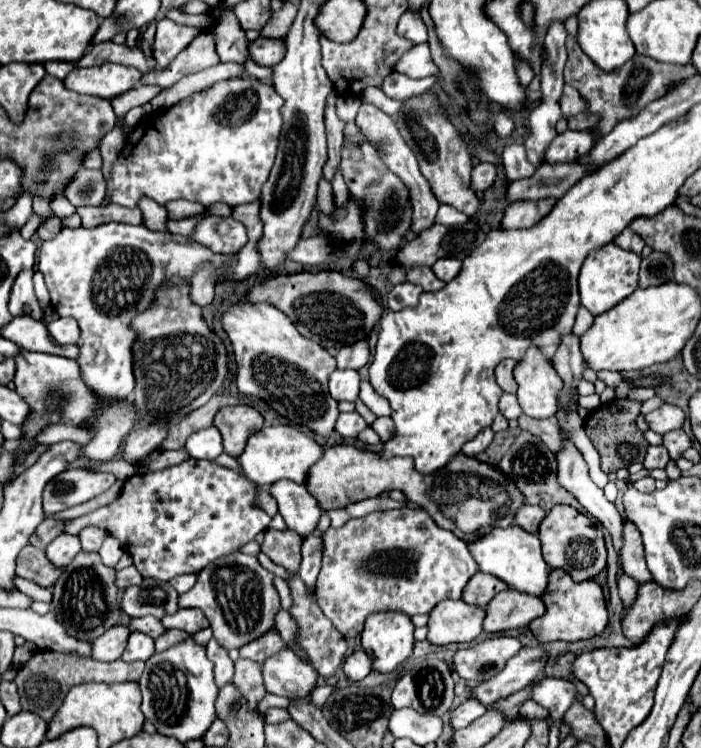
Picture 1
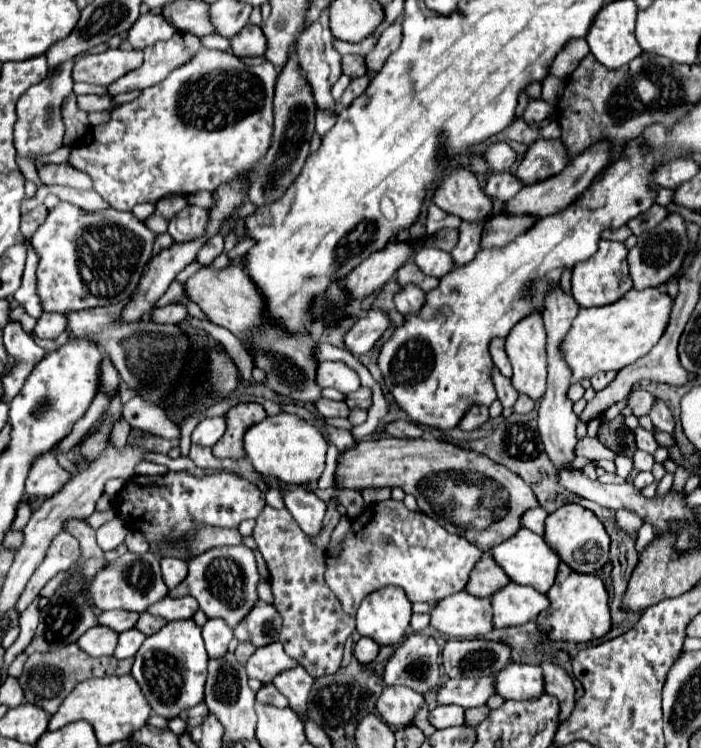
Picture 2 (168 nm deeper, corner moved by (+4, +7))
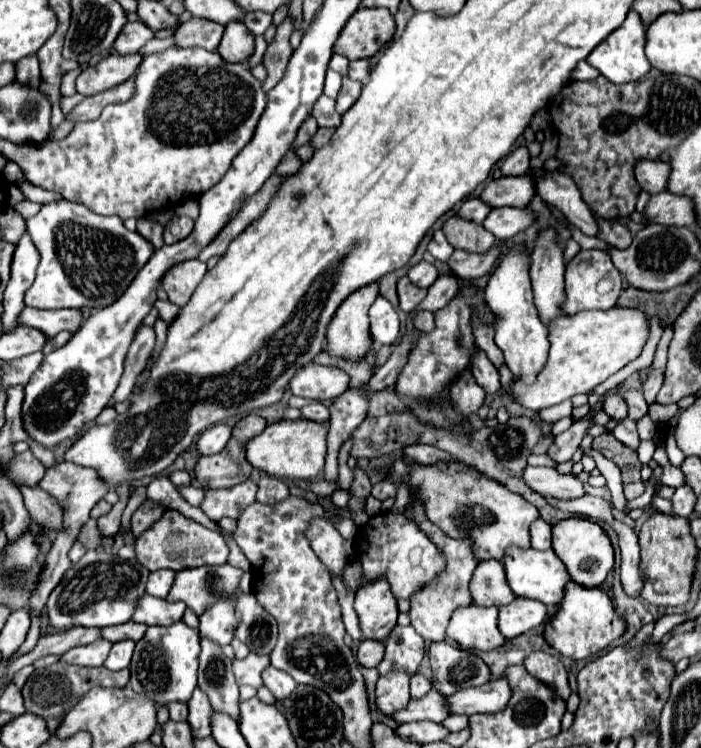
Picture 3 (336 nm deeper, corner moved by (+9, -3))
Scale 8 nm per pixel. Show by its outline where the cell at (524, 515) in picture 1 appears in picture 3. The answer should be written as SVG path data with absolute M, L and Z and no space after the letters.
M541 518L531 524L531 546L537 550L551 548L551 524L543 522Z

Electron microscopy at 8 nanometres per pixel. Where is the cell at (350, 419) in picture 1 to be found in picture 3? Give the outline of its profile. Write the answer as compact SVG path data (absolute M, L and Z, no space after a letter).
M309 404L309 406L303 406L301 412L303 412L305 418L309 418L309 420L313 420L313 422L323 422L323 424L325 424L327 418L329 418L329 410L327 410L323 404Z

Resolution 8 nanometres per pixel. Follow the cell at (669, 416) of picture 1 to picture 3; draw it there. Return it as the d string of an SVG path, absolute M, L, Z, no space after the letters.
M617 394L617 396L611 396L611 398L605 398L603 410L605 410L611 418L615 418L615 420L627 418L627 402L625 402L625 398L619 396L619 394Z

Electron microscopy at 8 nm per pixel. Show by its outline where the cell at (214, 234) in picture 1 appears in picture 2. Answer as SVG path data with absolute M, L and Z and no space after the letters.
M198 206L182 208L168 224L168 232L174 242L188 242L204 234L204 226L208 222L208 212Z

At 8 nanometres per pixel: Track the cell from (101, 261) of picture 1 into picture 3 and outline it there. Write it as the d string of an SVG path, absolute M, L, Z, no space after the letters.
M49 202L39 210L37 216L27 220L27 232L41 254L37 268L37 278L33 286L25 292L25 304L31 308L105 308L115 302L123 290L133 282L135 274L145 266L147 258L153 254L153 246L141 238L137 232L131 232L123 226L121 218L99 216L83 204L73 202Z

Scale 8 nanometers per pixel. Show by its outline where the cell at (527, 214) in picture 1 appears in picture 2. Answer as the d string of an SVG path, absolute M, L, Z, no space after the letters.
M494 216L484 224L480 248L504 248L534 226L534 216Z

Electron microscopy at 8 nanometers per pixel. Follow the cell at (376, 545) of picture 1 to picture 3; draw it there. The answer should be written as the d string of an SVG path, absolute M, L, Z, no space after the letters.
M383 512L375 514L367 522L367 540L361 538L359 548L359 562L361 562L361 586L367 586L375 580L387 580L391 592L397 600L409 600L419 590L423 590L429 582L443 574L447 560L445 554L429 540L429 536L405 514Z

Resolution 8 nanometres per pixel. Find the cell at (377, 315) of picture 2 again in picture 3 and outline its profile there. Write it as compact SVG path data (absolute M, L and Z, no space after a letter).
M377 298L369 310L371 340L375 346L393 344L399 336L399 318L393 306L385 298Z

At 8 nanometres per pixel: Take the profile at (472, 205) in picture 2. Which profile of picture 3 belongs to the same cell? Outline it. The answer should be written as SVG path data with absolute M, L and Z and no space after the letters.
M451 216L443 226L441 226L443 234L447 236L447 240L459 248L459 250L469 250L469 252L485 252L493 242L495 236L483 228L477 222L459 218L459 216Z

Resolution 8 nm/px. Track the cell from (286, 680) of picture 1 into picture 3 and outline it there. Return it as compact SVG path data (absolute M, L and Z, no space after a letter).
M251 652L247 658L243 660L233 660L233 672L235 672L235 678L237 678L237 684L243 686L253 686L253 688L259 688L263 686L263 670L269 666L269 656L261 656L261 654L255 654Z

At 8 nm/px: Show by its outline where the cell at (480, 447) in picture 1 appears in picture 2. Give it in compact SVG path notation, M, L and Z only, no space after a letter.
M472 406L472 408L468 408L468 412L464 414L464 418L460 420L460 428L462 430L476 430L476 428L480 428L484 422L488 420L488 408L484 408L484 406Z

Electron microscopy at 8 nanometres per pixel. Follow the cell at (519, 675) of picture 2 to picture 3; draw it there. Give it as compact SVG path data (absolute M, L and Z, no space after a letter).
M499 678L483 686L459 690L457 694L447 696L447 700L453 714L467 714L467 716L477 714L477 712L493 714L507 708L511 694L513 692L509 688L509 682L505 678Z

